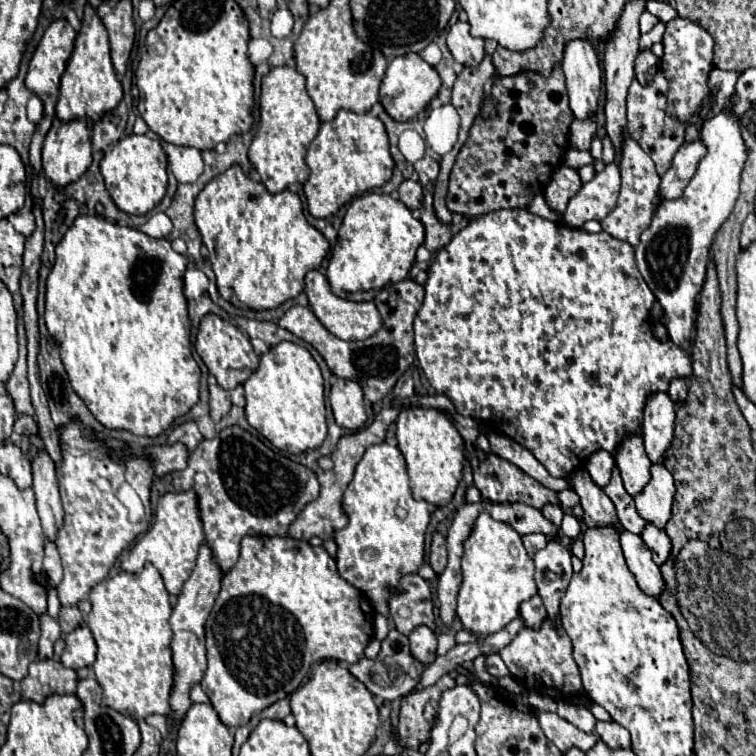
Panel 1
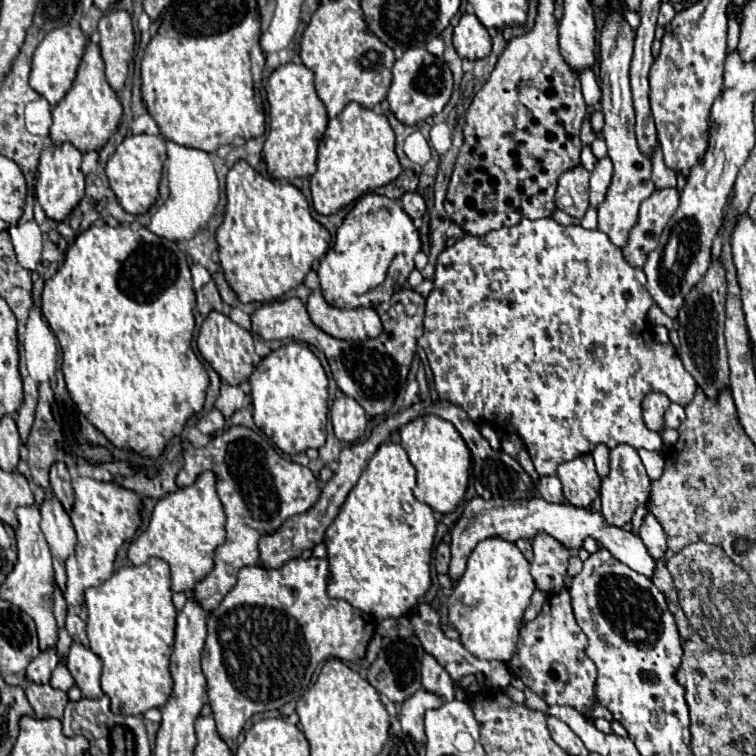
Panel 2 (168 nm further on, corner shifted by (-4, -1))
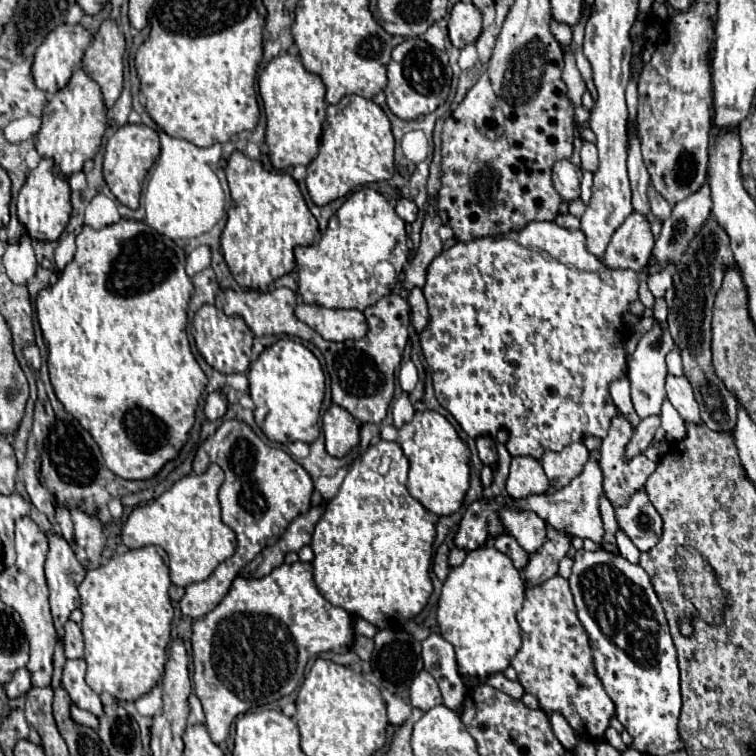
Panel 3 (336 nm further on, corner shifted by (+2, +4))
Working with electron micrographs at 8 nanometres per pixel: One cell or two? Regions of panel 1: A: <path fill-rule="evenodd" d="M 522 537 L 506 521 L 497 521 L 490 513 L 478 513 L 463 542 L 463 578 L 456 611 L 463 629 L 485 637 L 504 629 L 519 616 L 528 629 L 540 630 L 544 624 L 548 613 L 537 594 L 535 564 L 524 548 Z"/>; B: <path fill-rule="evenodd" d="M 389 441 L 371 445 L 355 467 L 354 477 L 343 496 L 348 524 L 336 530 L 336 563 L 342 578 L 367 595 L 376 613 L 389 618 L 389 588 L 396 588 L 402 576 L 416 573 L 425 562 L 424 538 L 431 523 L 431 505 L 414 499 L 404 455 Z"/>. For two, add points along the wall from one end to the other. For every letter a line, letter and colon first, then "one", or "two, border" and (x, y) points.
A: two, border (536, 594), (519, 605), (520, 615)
B: one

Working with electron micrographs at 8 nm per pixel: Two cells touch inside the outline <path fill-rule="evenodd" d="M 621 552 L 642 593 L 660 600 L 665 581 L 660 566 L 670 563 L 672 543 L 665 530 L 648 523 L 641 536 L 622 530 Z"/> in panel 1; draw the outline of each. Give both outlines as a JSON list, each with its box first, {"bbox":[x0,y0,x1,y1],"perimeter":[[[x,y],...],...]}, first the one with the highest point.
[{"bbox":[641,523,672,566],"perimeter":[[[648,523],[648,525],[645,525],[641,536],[644,544],[650,548],[653,561],[656,562],[656,565],[661,566],[670,563],[672,543],[665,530],[658,529],[652,523]]]},{"bbox":[619,530,665,600],"perimeter":[[[622,530],[619,541],[621,552],[640,591],[660,600],[660,594],[665,590],[664,576],[660,572],[660,566],[653,561],[652,552],[644,544],[642,536]]]}]

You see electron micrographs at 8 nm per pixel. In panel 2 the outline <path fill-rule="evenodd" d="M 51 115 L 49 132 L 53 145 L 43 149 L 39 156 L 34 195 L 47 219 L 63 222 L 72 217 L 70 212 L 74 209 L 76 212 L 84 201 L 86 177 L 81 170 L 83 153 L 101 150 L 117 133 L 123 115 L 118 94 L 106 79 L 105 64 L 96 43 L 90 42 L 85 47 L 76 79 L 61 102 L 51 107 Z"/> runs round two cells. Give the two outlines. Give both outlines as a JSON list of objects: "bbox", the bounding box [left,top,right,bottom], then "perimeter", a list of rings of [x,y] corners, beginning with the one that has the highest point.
[{"bbox":[49,42,123,153],"perimeter":[[[90,42],[85,47],[76,79],[61,102],[51,107],[51,115],[52,125],[49,132],[53,145],[61,146],[69,142],[80,153],[101,150],[117,133],[123,115],[123,106],[118,94],[108,84],[105,64],[100,55],[99,45],[96,43]]]},{"bbox":[34,142,86,222],"perimeter":[[[69,142],[61,146],[49,146],[43,149],[39,156],[37,166],[37,179],[35,181],[34,195],[47,219],[54,222],[63,222],[64,219],[72,217],[72,210],[78,210],[78,206],[84,201],[86,191],[86,177],[82,173],[83,153],[80,153],[75,146]]]}]

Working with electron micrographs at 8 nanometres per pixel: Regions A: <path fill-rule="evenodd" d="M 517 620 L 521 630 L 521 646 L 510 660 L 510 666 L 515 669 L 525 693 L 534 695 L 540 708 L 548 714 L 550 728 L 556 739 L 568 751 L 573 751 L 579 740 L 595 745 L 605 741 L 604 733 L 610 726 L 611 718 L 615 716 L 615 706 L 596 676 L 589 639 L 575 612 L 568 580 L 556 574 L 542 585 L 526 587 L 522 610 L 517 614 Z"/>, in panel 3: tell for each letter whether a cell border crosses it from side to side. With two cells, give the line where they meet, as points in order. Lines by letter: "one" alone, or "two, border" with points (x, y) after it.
A: two, border (548, 714), (558, 711), (579, 739)

